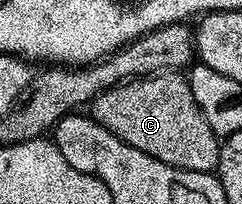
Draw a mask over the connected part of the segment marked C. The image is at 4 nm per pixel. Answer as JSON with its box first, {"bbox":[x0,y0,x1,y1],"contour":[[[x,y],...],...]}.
{"bbox":[91,72,221,173],"contour":[[[162,72],[116,84],[91,101],[91,115],[111,134],[127,142],[127,146],[135,146],[135,150],[143,150],[143,154],[159,158],[167,166],[216,173],[221,140],[207,126],[207,118],[203,118],[199,106],[195,106],[191,86],[181,72]]]}

